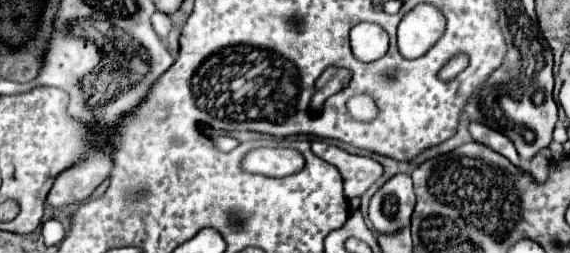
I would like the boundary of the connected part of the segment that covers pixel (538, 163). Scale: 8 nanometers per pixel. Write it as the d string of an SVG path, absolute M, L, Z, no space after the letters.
M542 149L528 165L528 173L532 175L532 179L536 183L544 183L546 177L548 177L548 171L550 171L550 163L552 163L552 153L550 149Z

